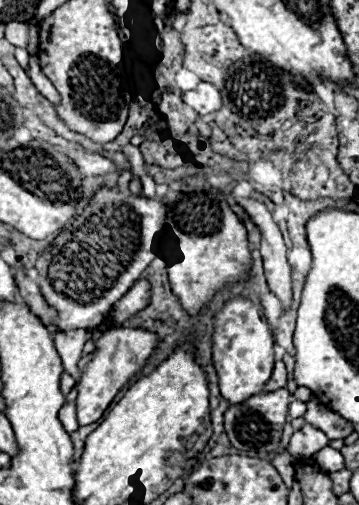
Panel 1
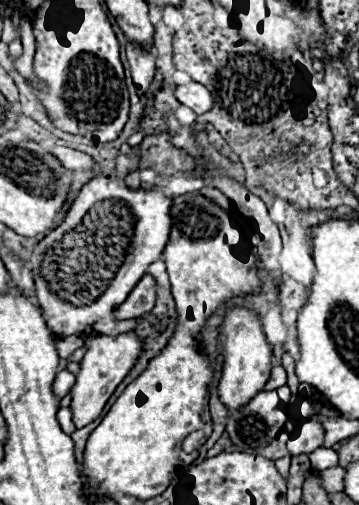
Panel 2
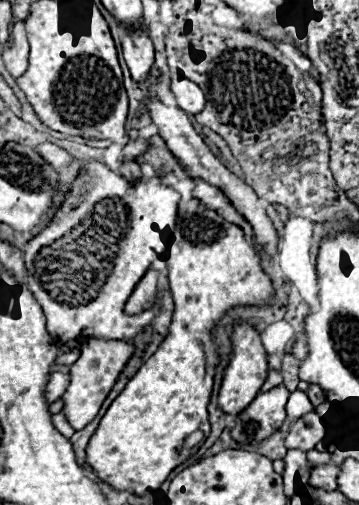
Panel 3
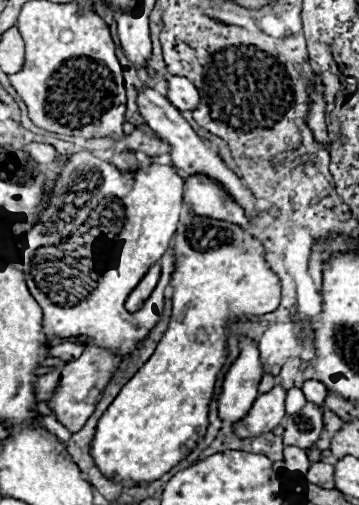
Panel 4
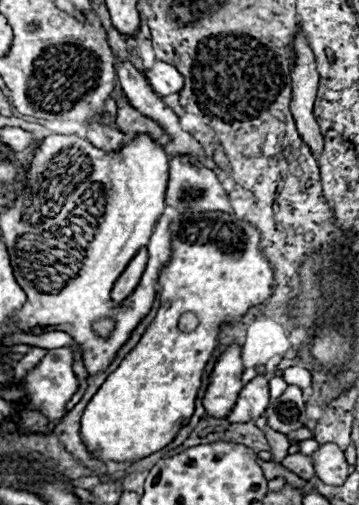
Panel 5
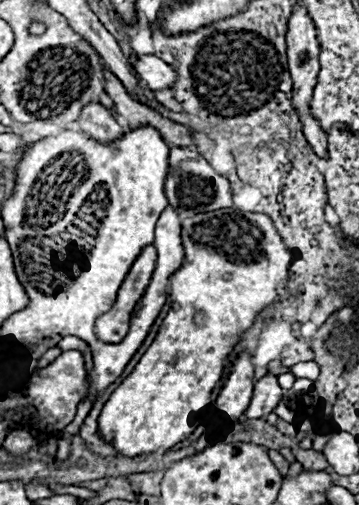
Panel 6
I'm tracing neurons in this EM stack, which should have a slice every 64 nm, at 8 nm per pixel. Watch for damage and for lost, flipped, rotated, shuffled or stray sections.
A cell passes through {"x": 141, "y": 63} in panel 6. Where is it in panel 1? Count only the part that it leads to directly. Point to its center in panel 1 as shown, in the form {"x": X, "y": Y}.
{"x": 205, "y": 100}

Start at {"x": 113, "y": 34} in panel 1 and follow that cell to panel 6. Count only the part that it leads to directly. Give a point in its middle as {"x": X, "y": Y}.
{"x": 48, "y": 78}

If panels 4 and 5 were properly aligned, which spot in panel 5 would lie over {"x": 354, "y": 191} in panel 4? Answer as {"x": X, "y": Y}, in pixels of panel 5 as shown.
{"x": 342, "y": 181}

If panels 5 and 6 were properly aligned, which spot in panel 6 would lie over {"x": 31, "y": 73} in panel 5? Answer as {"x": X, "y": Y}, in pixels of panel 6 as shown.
{"x": 32, "y": 77}

